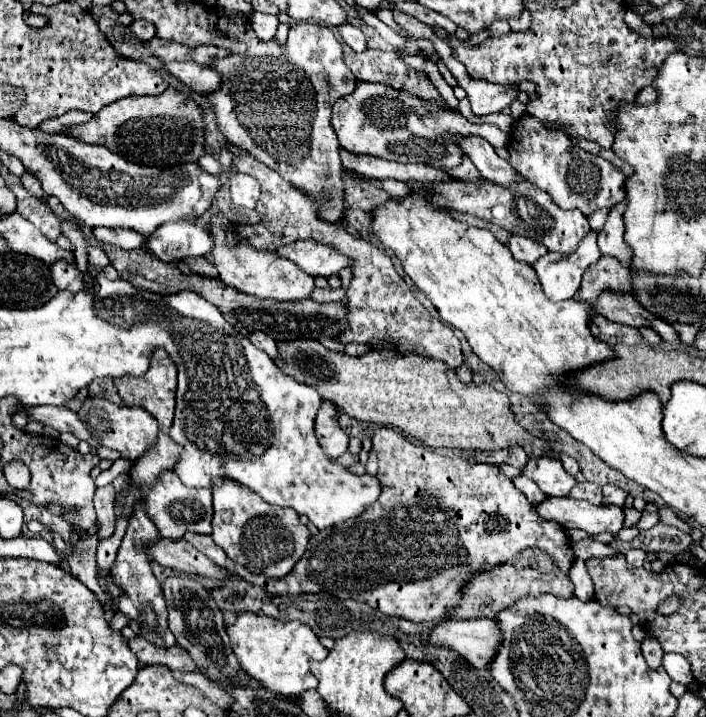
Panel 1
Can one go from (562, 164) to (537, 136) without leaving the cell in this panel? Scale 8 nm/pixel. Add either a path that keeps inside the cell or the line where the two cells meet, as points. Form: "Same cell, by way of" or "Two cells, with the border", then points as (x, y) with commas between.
Same cell, by way of (549, 149)

